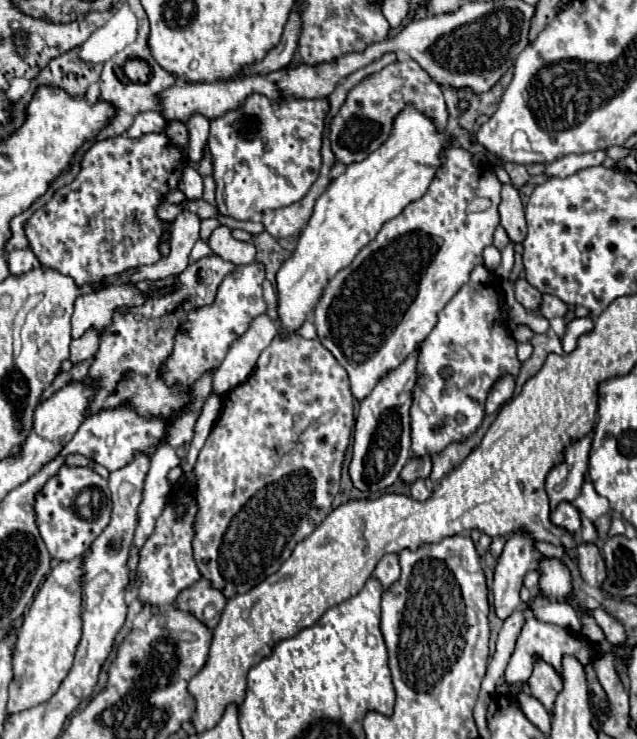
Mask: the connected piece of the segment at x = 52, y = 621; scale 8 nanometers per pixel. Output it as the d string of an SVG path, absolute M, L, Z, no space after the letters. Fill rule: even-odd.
M81 557L61 561L43 581L33 605L29 607L17 635L13 655L13 679L7 699L7 715L37 707L55 695L59 683L67 677L73 653L81 639Z

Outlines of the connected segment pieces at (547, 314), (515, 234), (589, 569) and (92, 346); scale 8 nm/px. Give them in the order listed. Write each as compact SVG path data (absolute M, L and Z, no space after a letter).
M543 295L543 303L541 303L541 311L539 311L545 319L553 319L553 317L565 317L569 313L569 305L563 303L559 297L555 295Z
M503 185L501 199L503 199L499 205L501 225L505 227L513 243L523 243L523 235L527 235L527 225L525 225L523 203L519 199L519 191L513 185Z
M581 541L577 547L577 561L579 561L579 571L585 583L599 587L605 579L605 563L603 563L601 549L595 543Z
M87 331L81 339L71 341L71 361L79 363L83 359L89 359L99 349L99 339L95 331Z

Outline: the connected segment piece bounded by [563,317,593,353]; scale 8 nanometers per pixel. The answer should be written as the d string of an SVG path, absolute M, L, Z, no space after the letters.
M591 317L573 319L573 321L567 325L567 333L565 333L565 337L563 337L563 351L565 351L565 353L575 351L575 343L577 343L579 335L585 335L587 331L591 331L591 327L593 327L593 319L591 319Z

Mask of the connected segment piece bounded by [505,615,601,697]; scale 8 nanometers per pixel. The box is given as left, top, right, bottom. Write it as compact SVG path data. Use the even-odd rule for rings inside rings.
M527 615L525 617L525 625L517 637L517 643L515 643L515 651L509 659L509 665L505 669L505 681L509 683L511 687L511 695L519 695L519 693L529 693L527 691L527 679L531 677L531 671L535 667L535 657L537 659L543 659L545 663L549 663L551 667L555 667L555 671L559 673L561 671L561 663L563 663L563 657L571 655L575 659L579 659L579 663L583 667L587 667L595 655L595 651L601 651L601 647L593 641L585 641L583 637L579 635L573 635L569 629L565 627L559 627L559 625L551 625L551 623L543 623L539 619L535 619L533 615Z

